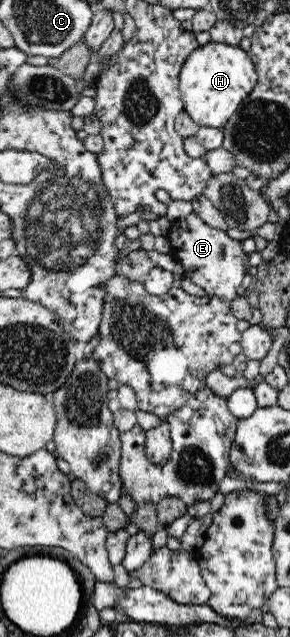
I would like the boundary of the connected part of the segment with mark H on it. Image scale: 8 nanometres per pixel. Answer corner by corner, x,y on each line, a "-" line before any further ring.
211,41
185,58
179,72
178,89
185,112
200,127
223,128
254,89
257,78
254,62
248,52
238,44

